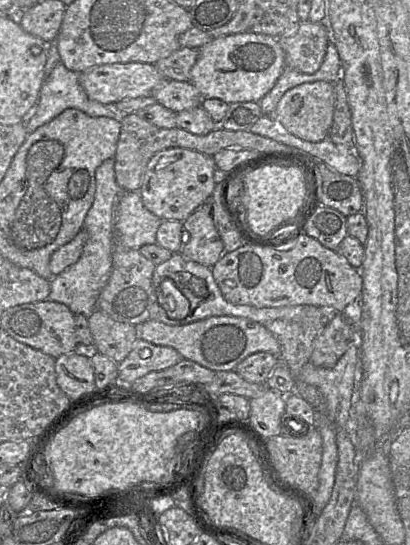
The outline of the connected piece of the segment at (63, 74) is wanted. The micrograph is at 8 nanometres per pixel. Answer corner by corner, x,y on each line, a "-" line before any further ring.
59,61
51,73
45,77
40,94
37,100
37,110
31,116
26,118
26,128
28,134
34,132
37,128
48,123
68,108
75,108
92,117
110,117
122,121
125,115
115,106
116,104
101,104
88,97
80,84
79,74
69,70

